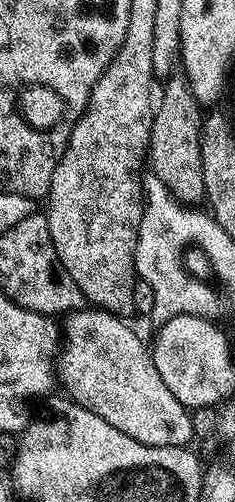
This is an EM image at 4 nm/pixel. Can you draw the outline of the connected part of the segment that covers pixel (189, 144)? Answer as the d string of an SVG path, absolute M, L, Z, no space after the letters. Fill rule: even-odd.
M175 71L166 78L163 94L158 94L155 118L151 124L151 147L149 169L172 193L176 200L187 207L198 206L205 197L205 175L201 171L201 139L199 130L204 114L199 100L187 85L182 72ZM200 112L200 113L199 113Z

